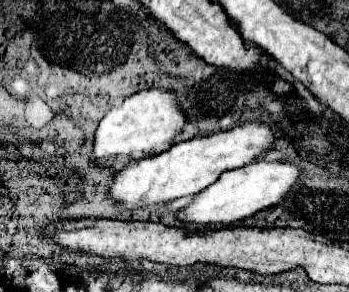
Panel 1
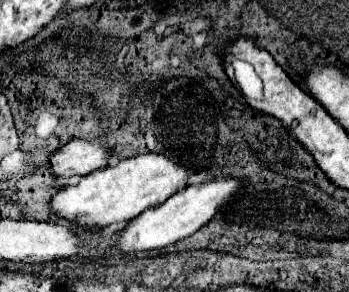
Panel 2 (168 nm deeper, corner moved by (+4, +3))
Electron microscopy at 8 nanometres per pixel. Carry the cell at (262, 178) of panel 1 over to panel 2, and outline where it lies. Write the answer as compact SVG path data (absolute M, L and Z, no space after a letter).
M214 179L208 183L198 183L198 185L188 185L188 189L182 189L174 195L170 195L164 203L148 207L144 213L140 213L136 219L132 219L116 237L116 241L110 243L112 253L128 255L128 253L140 253L140 251L152 251L152 249L162 249L166 245L172 245L180 239L186 239L194 235L202 225L206 225L216 209L228 201L236 189L240 189L238 179Z

